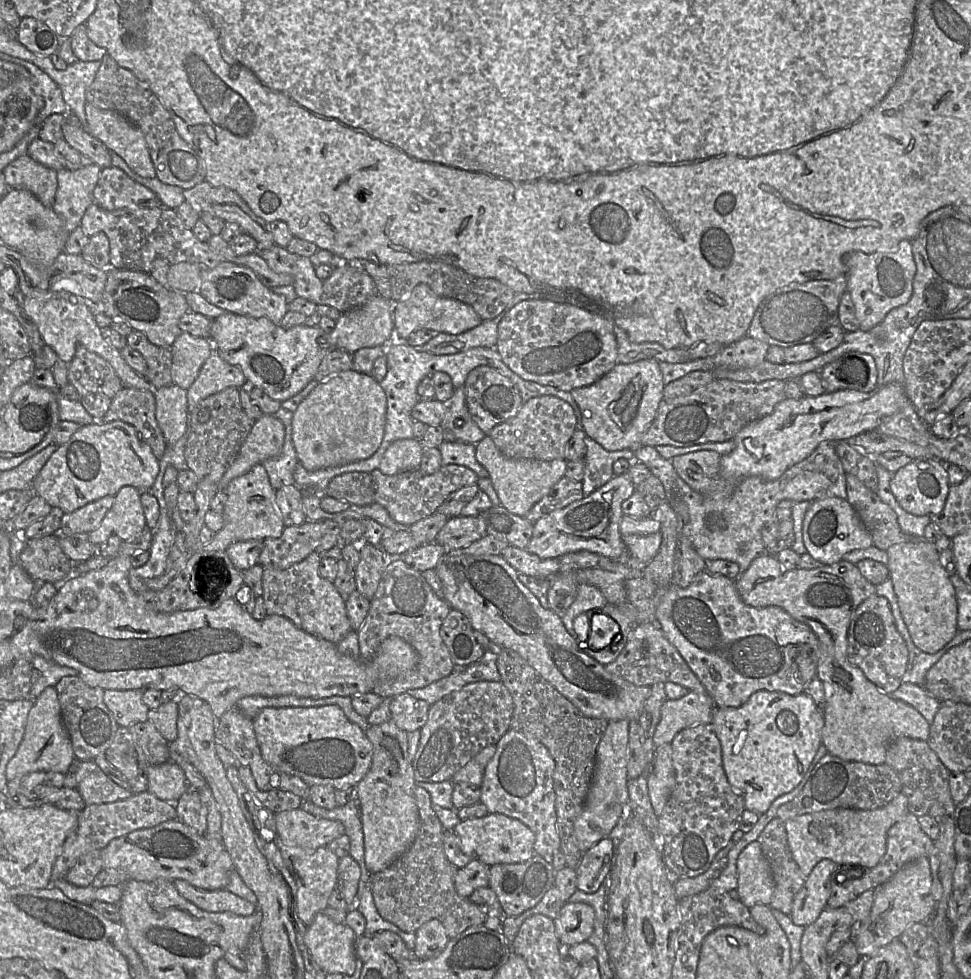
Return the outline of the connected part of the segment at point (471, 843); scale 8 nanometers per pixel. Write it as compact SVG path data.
M500 813L461 820L452 830L459 838L462 851L487 866L525 862L534 854L535 834L523 822Z

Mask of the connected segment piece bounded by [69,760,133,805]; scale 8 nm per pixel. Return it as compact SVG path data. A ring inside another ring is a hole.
M82 761L76 769L71 769L69 772L74 772L77 779L77 791L80 793L86 805L111 803L118 800L129 798L133 793L116 784L110 779L100 767L93 761Z

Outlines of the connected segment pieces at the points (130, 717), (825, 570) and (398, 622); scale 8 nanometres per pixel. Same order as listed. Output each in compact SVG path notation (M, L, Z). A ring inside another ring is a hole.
M104 690L104 704L118 726L129 727L148 720L149 708L142 702L142 693L142 690Z
M763 553L740 574L735 584L740 598L746 605L756 608L780 607L795 620L808 625L817 636L819 642L817 677L823 682L826 701L823 707L822 744L829 754L845 761L879 765L885 763L887 749L896 738L906 736L927 741L930 724L923 715L911 705L894 699L878 689L846 658L848 629L853 613L863 601L876 594L875 586L863 577L855 564L842 559L816 569L786 570L773 554Z
M388 558L368 614L357 632L360 659L370 660L384 639L397 636L415 649L419 660L412 670L393 678L380 678L372 692L383 699L392 698L411 689L426 687L453 672L454 664L440 635L440 628L450 610L448 603L433 591L421 572L409 567L401 558Z

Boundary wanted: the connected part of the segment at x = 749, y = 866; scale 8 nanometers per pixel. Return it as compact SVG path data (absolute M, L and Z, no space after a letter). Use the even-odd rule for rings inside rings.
M758 841L747 845L737 860L739 900L747 907L770 905L774 893L774 878Z

